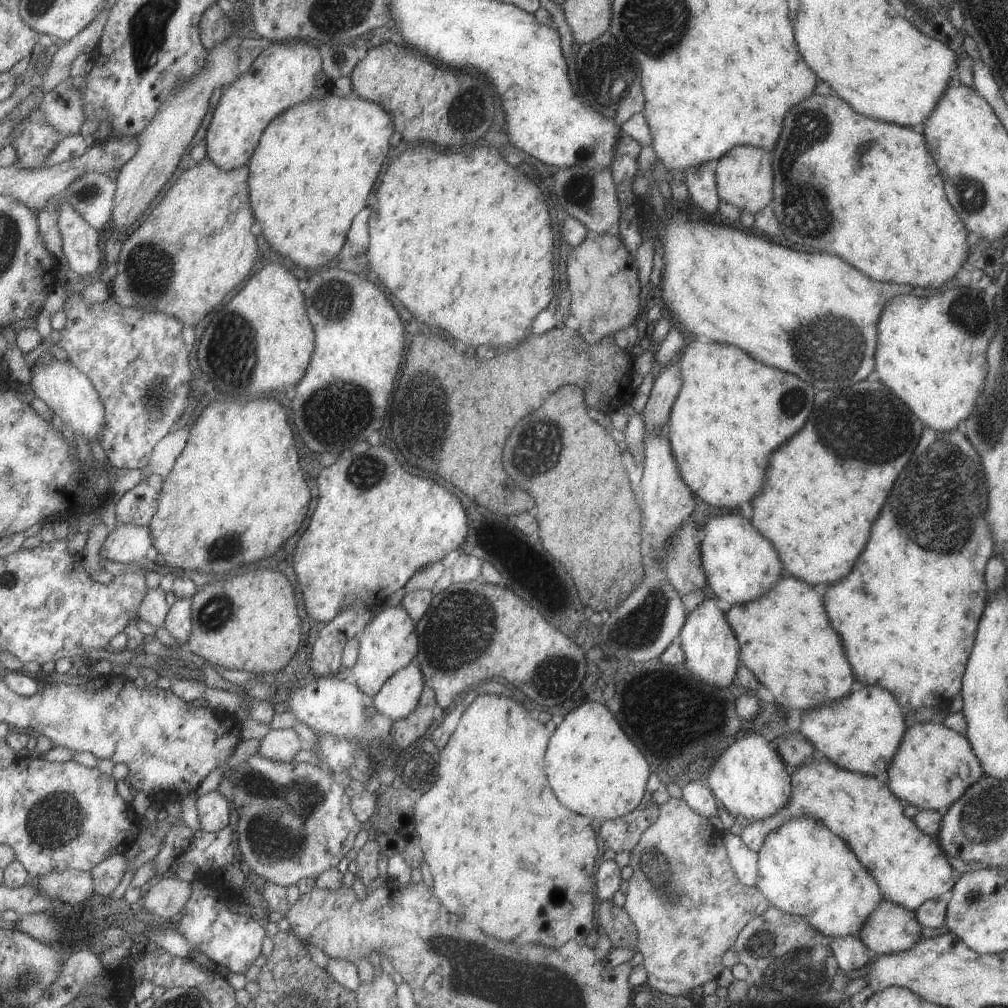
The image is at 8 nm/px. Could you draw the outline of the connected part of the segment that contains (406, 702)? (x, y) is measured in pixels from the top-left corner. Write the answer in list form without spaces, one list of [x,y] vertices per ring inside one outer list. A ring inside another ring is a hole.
[[[415,661],[397,671],[381,692],[374,696],[377,712],[390,718],[390,722],[409,716],[417,708],[424,688],[423,673]]]

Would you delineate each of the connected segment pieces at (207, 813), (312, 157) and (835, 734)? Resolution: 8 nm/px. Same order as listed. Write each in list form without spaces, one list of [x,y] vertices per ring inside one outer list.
[[[218,790],[204,794],[197,799],[200,821],[208,833],[216,833],[231,824],[231,803]]]
[[[332,93],[325,95],[325,98],[309,99],[305,104],[299,104],[297,108],[291,107],[288,111],[281,113],[272,123],[265,129],[264,135],[261,137],[260,146],[254,152],[252,156],[250,167],[249,186],[251,194],[252,208],[255,210],[255,216],[257,216],[257,222],[261,224],[262,232],[265,232],[269,244],[287,258],[290,264],[297,264],[297,272],[299,268],[305,268],[305,270],[311,270],[311,268],[321,268],[325,266],[327,262],[333,260],[333,256],[337,256],[343,248],[345,248],[345,242],[347,242],[347,232],[349,228],[353,226],[353,220],[363,208],[367,208],[367,200],[377,184],[377,178],[383,170],[383,164],[385,160],[389,158],[389,136],[393,134],[393,121],[386,108],[383,108],[376,102],[362,99],[361,97],[353,94],[353,98],[349,96],[347,100],[345,98],[339,98]]]
[[[861,686],[859,690],[849,692],[849,696],[801,711],[797,732],[833,764],[875,776],[877,772],[886,771],[897,750],[901,734],[906,729],[903,717],[902,708],[887,690],[877,686]]]

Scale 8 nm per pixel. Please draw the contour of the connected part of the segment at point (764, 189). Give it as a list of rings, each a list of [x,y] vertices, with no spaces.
[[[737,145],[725,151],[713,162],[713,173],[720,200],[738,206],[753,216],[765,205],[772,202],[772,161],[771,154],[762,148]]]

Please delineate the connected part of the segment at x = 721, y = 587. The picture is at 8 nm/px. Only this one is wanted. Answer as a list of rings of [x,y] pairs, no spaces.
[[[729,512],[709,518],[702,526],[703,539],[698,549],[709,588],[716,598],[729,604],[743,604],[765,594],[783,574],[777,552],[764,536],[739,513]]]

